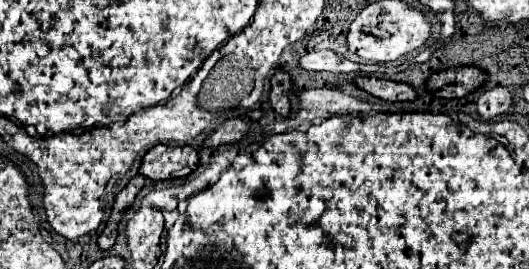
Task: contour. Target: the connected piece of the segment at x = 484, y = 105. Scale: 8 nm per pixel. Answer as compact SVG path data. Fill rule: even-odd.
M496 86L492 90L482 92L480 98L476 100L478 114L484 120L494 120L494 118L502 116L510 106L512 106L512 94L502 86Z

